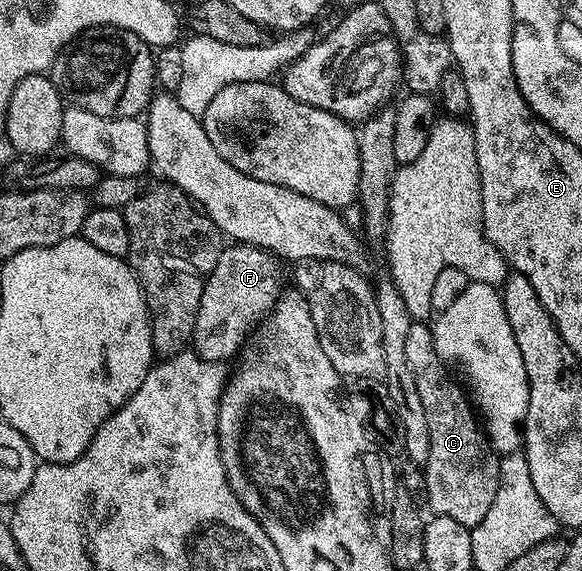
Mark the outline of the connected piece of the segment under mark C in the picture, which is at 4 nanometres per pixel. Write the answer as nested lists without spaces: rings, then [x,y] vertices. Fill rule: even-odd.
[[[414,321],[411,332],[407,332],[407,364],[411,368],[411,376],[415,376],[415,388],[419,388],[419,401],[423,404],[423,413],[427,416],[427,432],[431,432],[431,444],[427,456],[423,459],[423,469],[425,471],[425,492],[424,501],[429,501],[429,506],[434,515],[439,517],[450,517],[458,524],[463,524],[470,528],[477,526],[483,520],[483,516],[487,516],[487,512],[491,509],[491,504],[495,501],[495,492],[499,492],[499,472],[501,471],[501,458],[496,450],[489,444],[489,439],[483,429],[482,423],[479,421],[478,415],[475,413],[475,407],[471,401],[470,395],[449,375],[450,367],[438,356],[437,349],[433,347],[433,332],[424,321]]]

